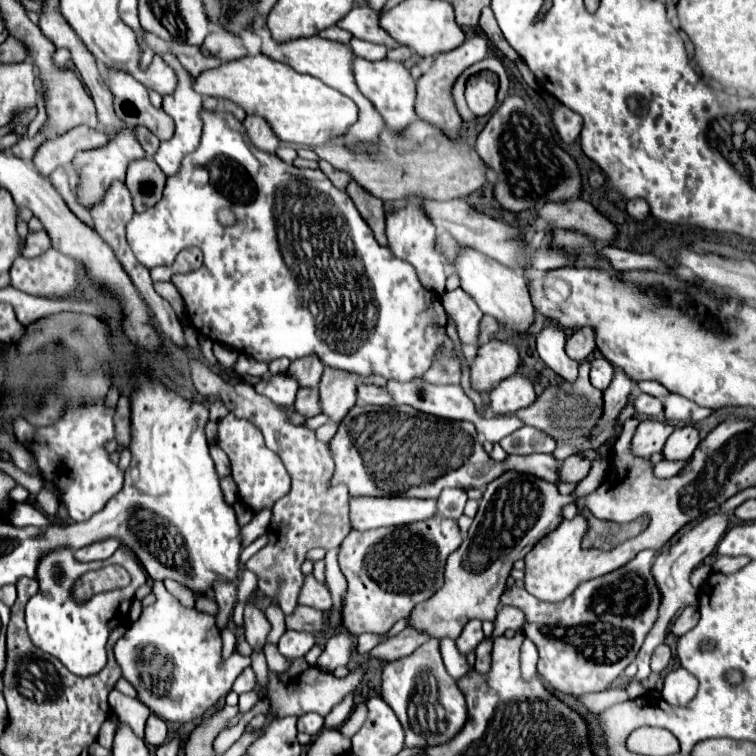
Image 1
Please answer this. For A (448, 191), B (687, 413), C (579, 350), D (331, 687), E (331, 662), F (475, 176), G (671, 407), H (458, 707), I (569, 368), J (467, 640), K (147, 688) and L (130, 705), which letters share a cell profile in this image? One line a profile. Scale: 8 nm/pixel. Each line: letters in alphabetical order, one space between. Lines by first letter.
A F
B G
C
D
E
H
I
J
K
L

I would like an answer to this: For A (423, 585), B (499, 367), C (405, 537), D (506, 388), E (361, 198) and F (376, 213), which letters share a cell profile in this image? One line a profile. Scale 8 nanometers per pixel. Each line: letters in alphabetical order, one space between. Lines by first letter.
A C
B
D
E F

